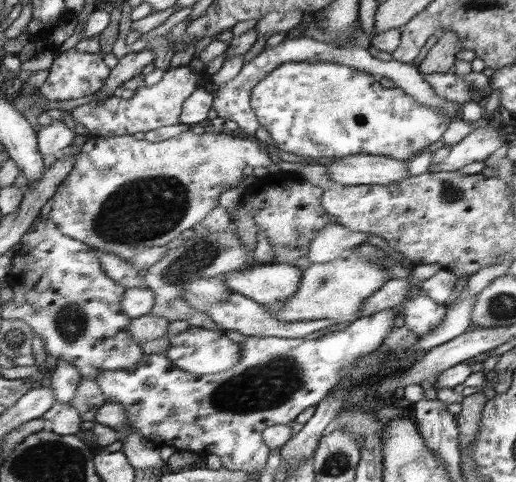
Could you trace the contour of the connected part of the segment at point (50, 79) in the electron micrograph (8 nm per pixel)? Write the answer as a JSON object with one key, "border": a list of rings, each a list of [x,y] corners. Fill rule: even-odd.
{"border":[[[69,50],[57,53],[38,92],[51,101],[67,101],[100,91],[111,71],[101,61],[101,56],[101,53]]]}

